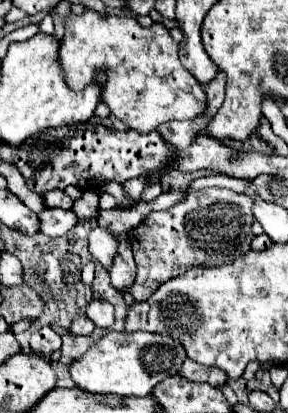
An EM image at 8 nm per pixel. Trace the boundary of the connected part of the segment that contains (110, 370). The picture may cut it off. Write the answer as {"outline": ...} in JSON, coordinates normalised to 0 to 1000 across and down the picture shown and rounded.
{"outline":[[[382,801],[347,816],[278,869],[243,889],[243,913],[271,942],[340,956],[417,956],[417,961],[507,961],[542,927],[611,908],[646,869],[646,850],[625,831],[604,835],[604,821],[583,811],[542,806],[438,806]]]}

